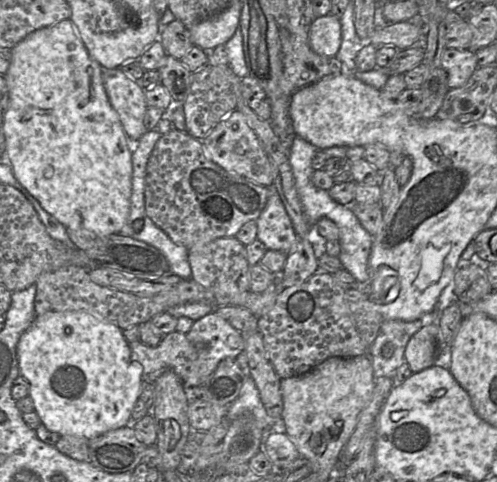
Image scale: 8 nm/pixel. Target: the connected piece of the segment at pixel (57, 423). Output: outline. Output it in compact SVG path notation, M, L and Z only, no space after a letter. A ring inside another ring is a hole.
M85 311L47 312L35 316L17 344L20 375L29 384L29 397L41 423L60 435L91 440L109 430L131 424L131 413L139 399L142 366L134 359L130 346L117 325Z

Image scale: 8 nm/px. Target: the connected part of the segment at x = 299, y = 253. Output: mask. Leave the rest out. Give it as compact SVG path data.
M297 238L295 245L289 251L284 269L279 275L283 288L300 284L315 274L318 260L313 246L307 239Z

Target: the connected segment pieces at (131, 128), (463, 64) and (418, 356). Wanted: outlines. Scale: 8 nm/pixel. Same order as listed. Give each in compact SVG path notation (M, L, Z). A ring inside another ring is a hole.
M120 67L102 68L102 79L108 99L133 145L148 131L144 125L147 109L145 90Z
M445 48L442 66L447 72L449 88L459 88L467 83L478 68L476 52L470 49Z
M428 323L408 341L405 362L413 373L420 372L435 364L441 348L441 333L438 323Z

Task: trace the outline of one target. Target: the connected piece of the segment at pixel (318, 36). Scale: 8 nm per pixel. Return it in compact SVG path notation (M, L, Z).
M332 14L314 19L309 30L311 49L322 57L334 57L342 42L340 19Z

